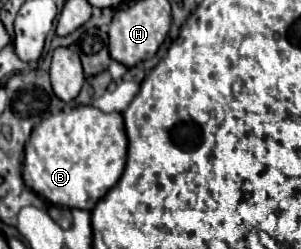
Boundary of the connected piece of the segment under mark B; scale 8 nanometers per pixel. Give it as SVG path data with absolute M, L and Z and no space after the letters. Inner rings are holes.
M92 105L60 111L40 121L26 143L24 183L54 205L92 211L120 179L126 165L128 137L122 113L104 113Z

